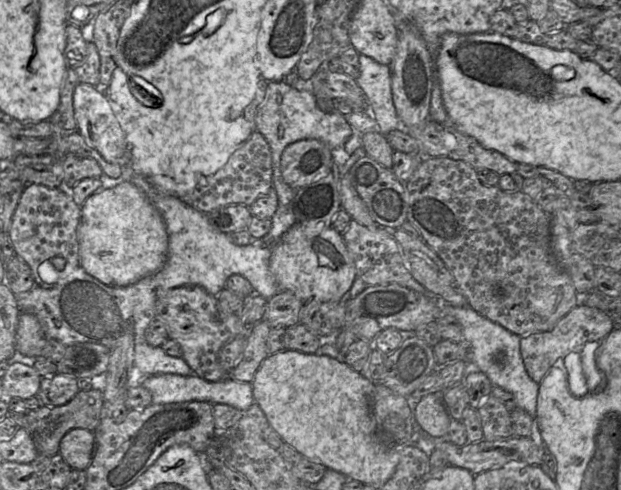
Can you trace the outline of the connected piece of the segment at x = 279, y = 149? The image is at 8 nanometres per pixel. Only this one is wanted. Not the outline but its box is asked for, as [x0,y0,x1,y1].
[255,81,354,207]

